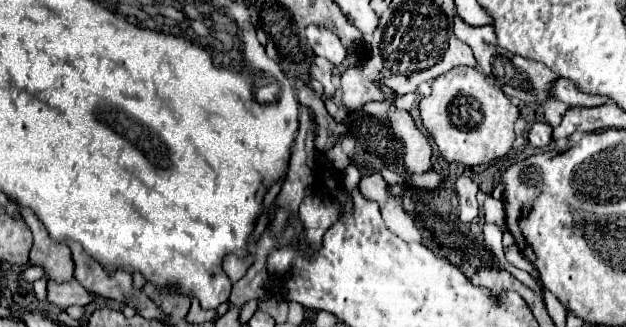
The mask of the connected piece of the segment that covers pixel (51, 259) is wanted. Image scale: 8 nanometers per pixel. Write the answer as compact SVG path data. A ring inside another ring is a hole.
M22 208L20 214L34 234L30 262L40 264L46 270L46 276L54 278L56 282L72 280L74 262L72 262L70 248L66 244L54 244L54 240L50 240L50 236L48 236L44 224L34 216L34 212L30 212L30 208Z

